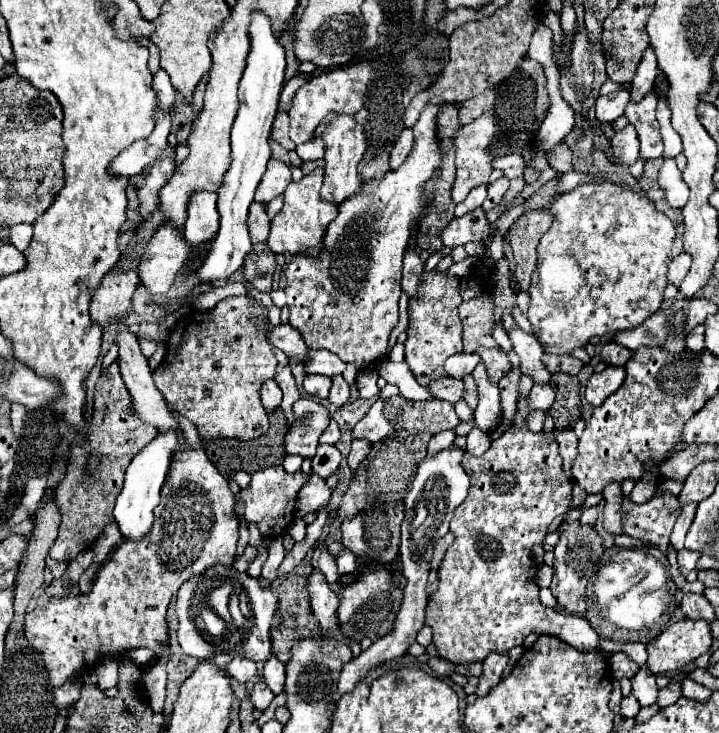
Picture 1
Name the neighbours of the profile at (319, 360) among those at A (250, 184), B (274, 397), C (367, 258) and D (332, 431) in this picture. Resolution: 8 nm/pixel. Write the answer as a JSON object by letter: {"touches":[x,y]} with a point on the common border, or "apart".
{"A":"apart","B":"apart","C":{"touches":[329,351]},"D":"apart"}

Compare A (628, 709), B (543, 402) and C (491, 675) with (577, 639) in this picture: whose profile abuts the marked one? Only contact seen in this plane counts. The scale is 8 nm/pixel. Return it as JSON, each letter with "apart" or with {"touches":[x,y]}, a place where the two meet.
{"A":"apart","B":{"touches":[529,403]},"C":{"touches":[495,651]}}

